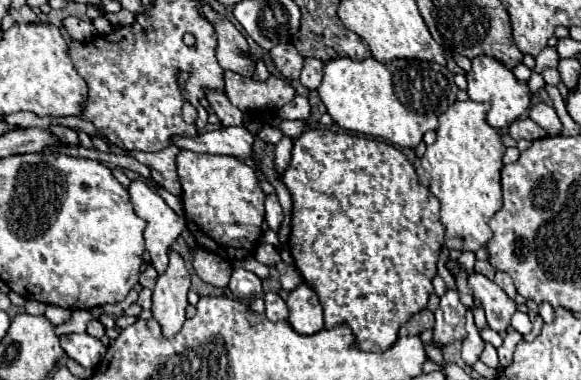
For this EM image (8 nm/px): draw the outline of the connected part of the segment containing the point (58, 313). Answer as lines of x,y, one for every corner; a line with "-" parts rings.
47,306
45,318
49,318
53,324
63,324
71,318
71,312
65,308
59,308
59,306

